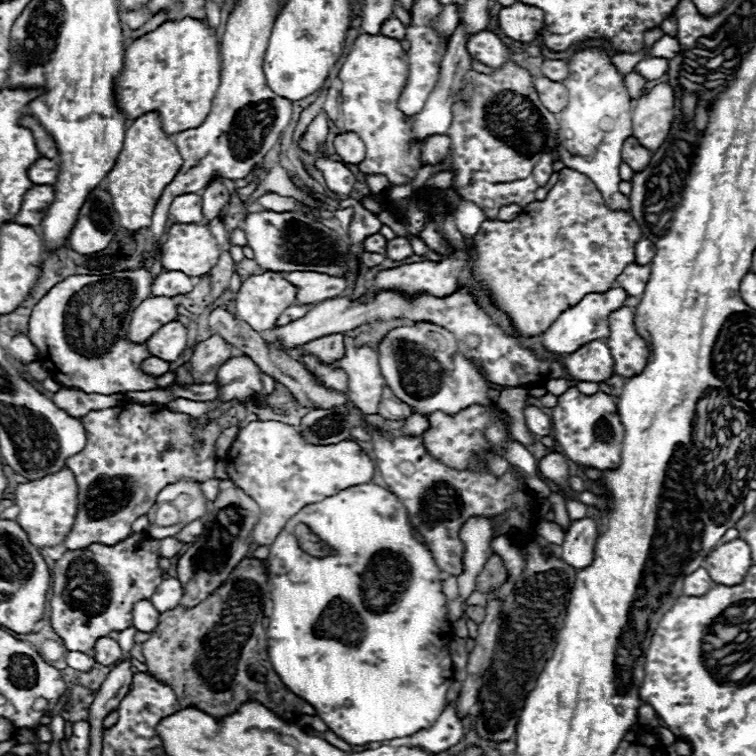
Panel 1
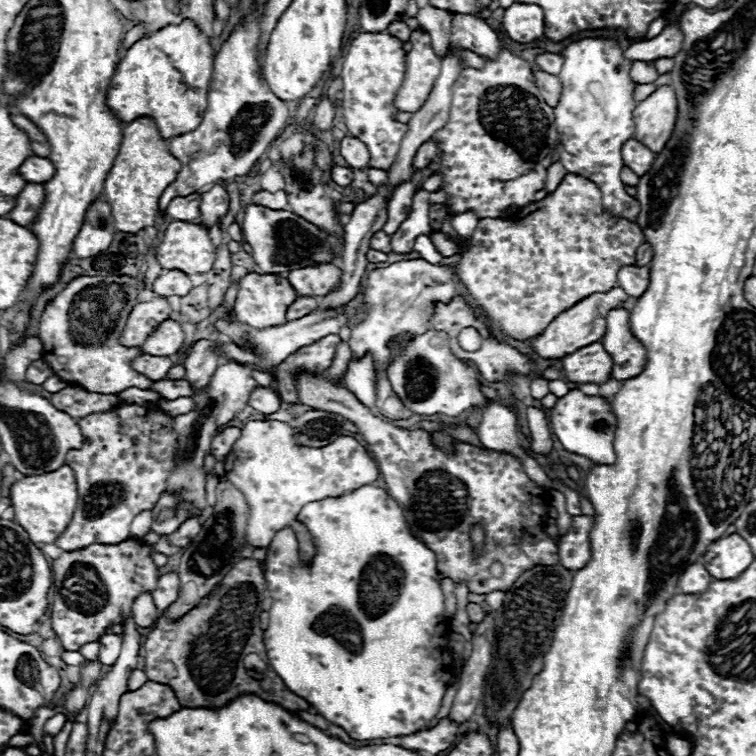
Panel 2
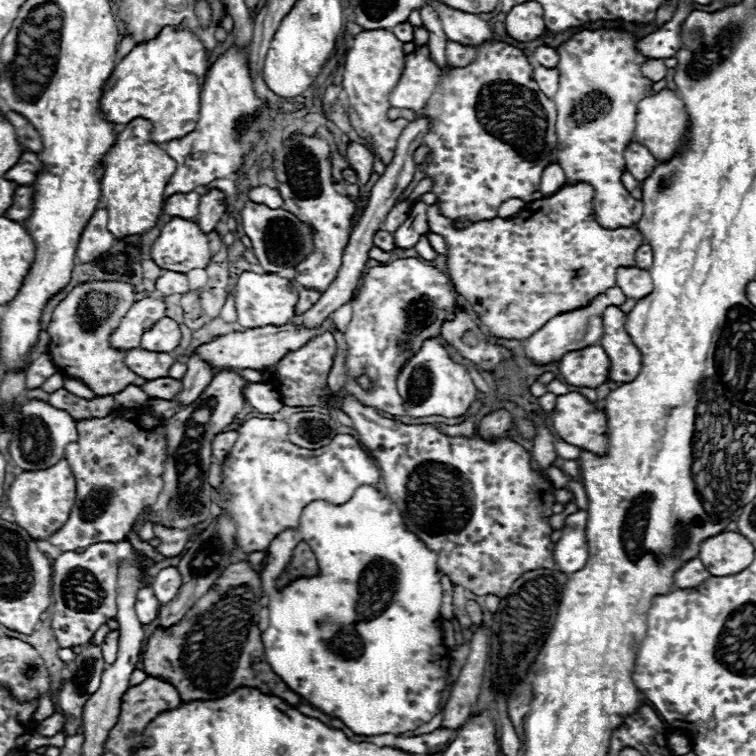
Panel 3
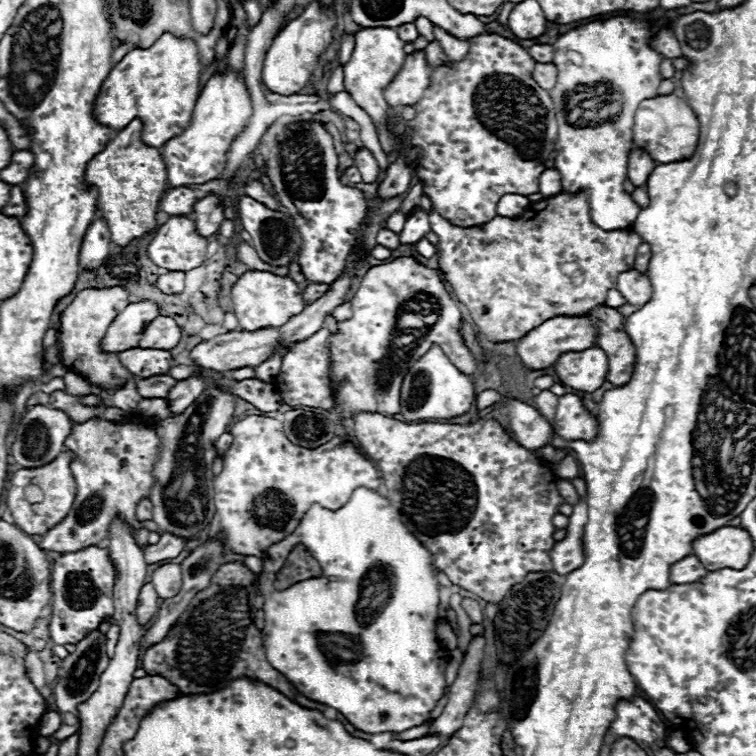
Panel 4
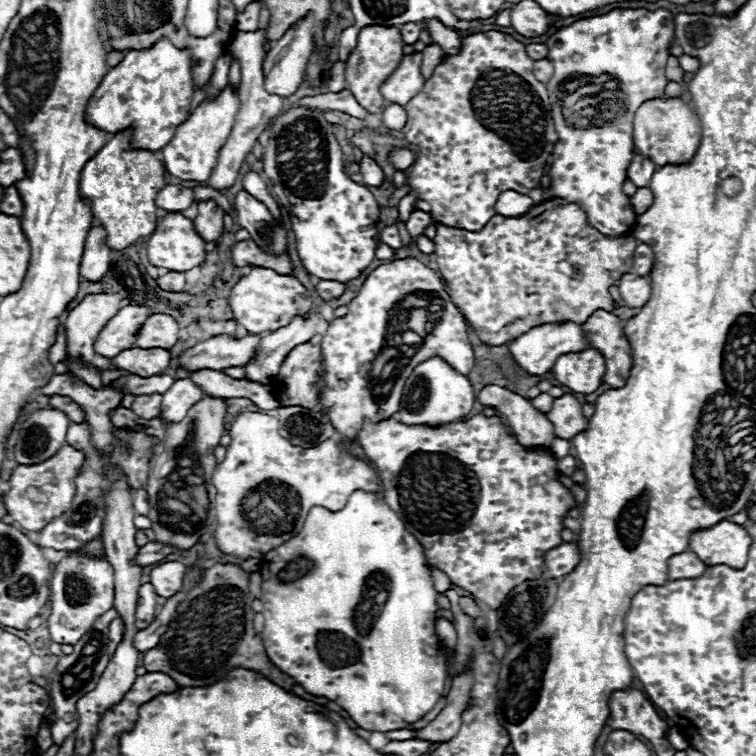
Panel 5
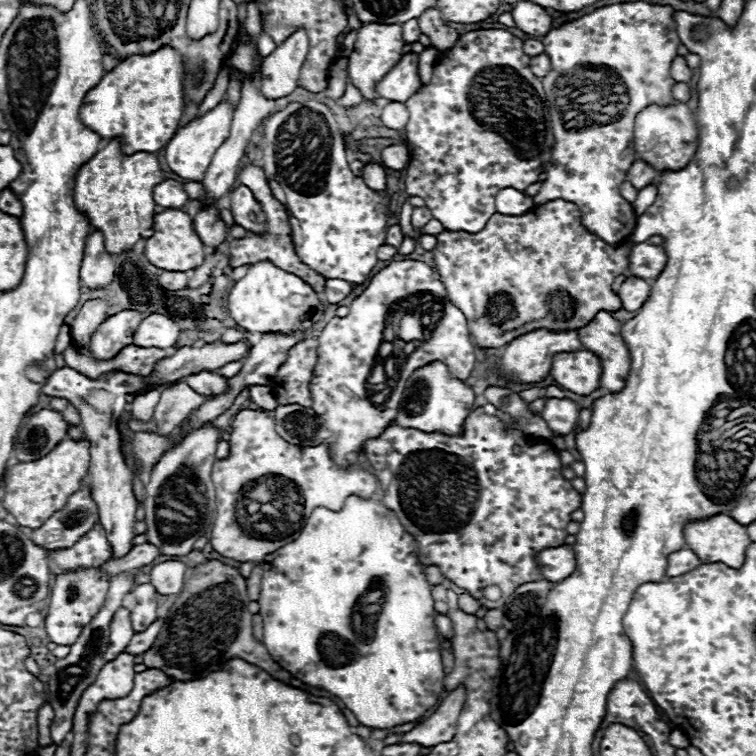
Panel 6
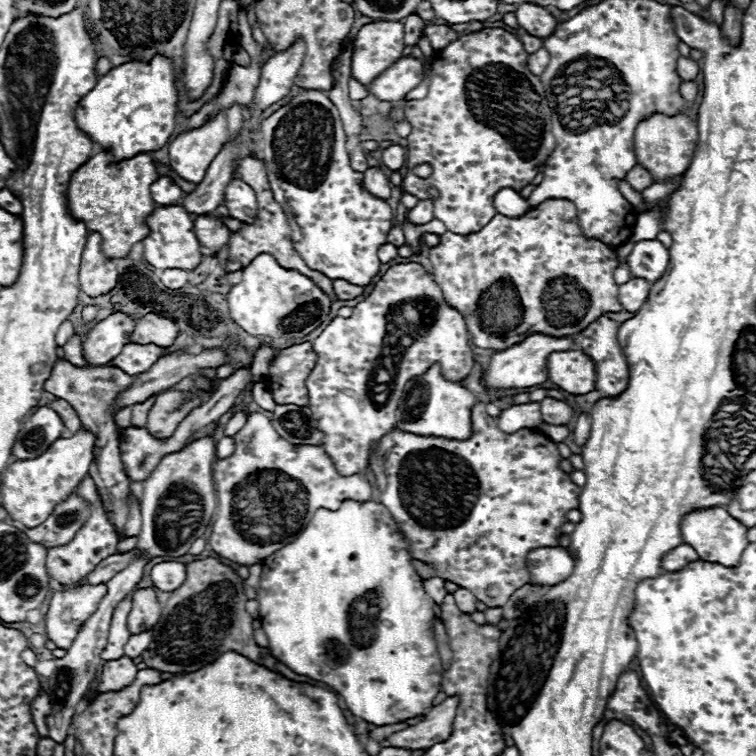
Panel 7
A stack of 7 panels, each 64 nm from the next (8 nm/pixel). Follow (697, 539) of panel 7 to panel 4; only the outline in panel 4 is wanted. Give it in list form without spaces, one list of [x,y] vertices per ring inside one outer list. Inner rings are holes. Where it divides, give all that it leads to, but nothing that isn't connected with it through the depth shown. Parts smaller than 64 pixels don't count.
[[[724,526],[708,536],[700,536],[700,540],[694,540],[694,554],[710,572],[722,568],[742,570],[746,568],[752,552],[754,542],[742,528]]]

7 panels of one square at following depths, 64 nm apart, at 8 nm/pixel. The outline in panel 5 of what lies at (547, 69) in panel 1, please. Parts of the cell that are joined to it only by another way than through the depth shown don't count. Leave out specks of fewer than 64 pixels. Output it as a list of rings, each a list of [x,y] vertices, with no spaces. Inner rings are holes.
[[[528,44],[528,46],[526,46],[526,52],[528,52],[528,56],[534,58],[534,60],[548,58],[548,46],[546,46],[546,44]]]

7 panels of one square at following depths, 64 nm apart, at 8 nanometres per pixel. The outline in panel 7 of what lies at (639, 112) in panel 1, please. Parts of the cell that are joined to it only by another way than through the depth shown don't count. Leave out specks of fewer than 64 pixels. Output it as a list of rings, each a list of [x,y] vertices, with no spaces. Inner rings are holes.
[[[678,112],[674,116],[652,114],[644,118],[634,132],[634,152],[636,152],[638,164],[648,168],[654,174],[654,178],[660,178],[660,180],[674,178],[686,172],[686,168],[690,166],[692,154],[696,150],[696,142],[698,142],[698,128],[694,118],[688,112]]]

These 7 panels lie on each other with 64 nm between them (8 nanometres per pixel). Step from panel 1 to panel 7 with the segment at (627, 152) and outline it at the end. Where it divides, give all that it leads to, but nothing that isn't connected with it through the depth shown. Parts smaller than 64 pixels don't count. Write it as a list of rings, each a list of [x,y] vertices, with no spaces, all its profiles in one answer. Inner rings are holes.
[[[636,164],[630,172],[628,172],[628,176],[626,176],[626,182],[634,188],[634,190],[638,190],[638,192],[642,192],[644,188],[648,188],[648,186],[652,186],[656,180],[654,180],[654,176],[644,168],[644,166],[640,166],[640,164]]]

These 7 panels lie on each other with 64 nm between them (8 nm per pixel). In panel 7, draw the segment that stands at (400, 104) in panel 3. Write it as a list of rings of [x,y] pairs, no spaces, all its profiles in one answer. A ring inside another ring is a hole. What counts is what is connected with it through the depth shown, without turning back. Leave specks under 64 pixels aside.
[[[404,56],[370,84],[370,94],[386,102],[406,100],[408,92],[420,84],[422,80],[420,74],[422,74],[422,62],[418,58]]]

